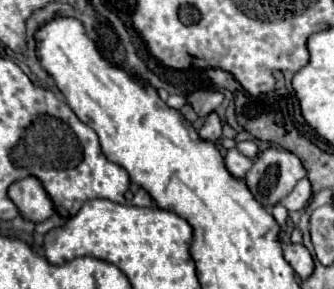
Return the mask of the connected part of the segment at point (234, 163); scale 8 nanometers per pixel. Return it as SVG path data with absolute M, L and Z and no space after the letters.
M231 148L231 150L227 150L225 164L227 164L227 168L229 168L229 172L231 172L233 176L245 178L245 174L247 174L247 170L251 168L253 162L251 162L247 156L243 156L237 148Z

